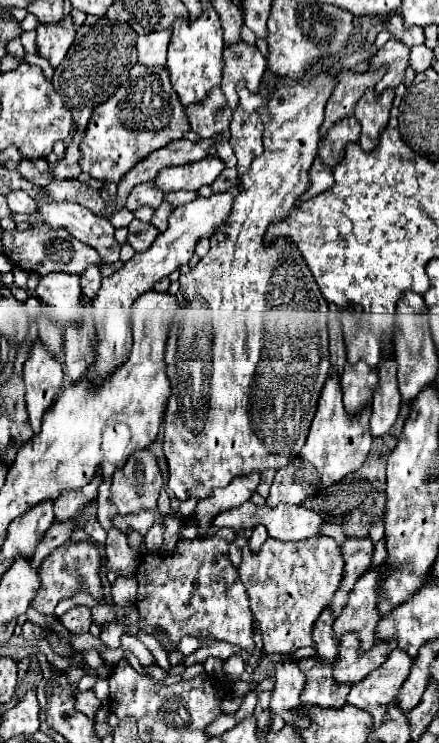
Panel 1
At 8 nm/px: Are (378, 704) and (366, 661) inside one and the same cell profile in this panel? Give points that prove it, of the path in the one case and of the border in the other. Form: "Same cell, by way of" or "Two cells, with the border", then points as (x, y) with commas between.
Two cells, with the border (351, 684), (366, 679), (370, 672), (385, 664), (389, 653), (395, 650), (396, 646)

